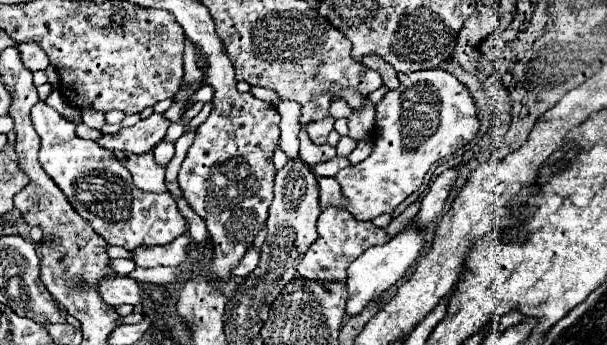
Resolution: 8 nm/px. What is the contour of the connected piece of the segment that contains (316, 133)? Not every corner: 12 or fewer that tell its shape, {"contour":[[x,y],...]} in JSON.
{"contour":[[335,118],[305,124],[309,138],[315,144],[325,144],[333,130]]}

